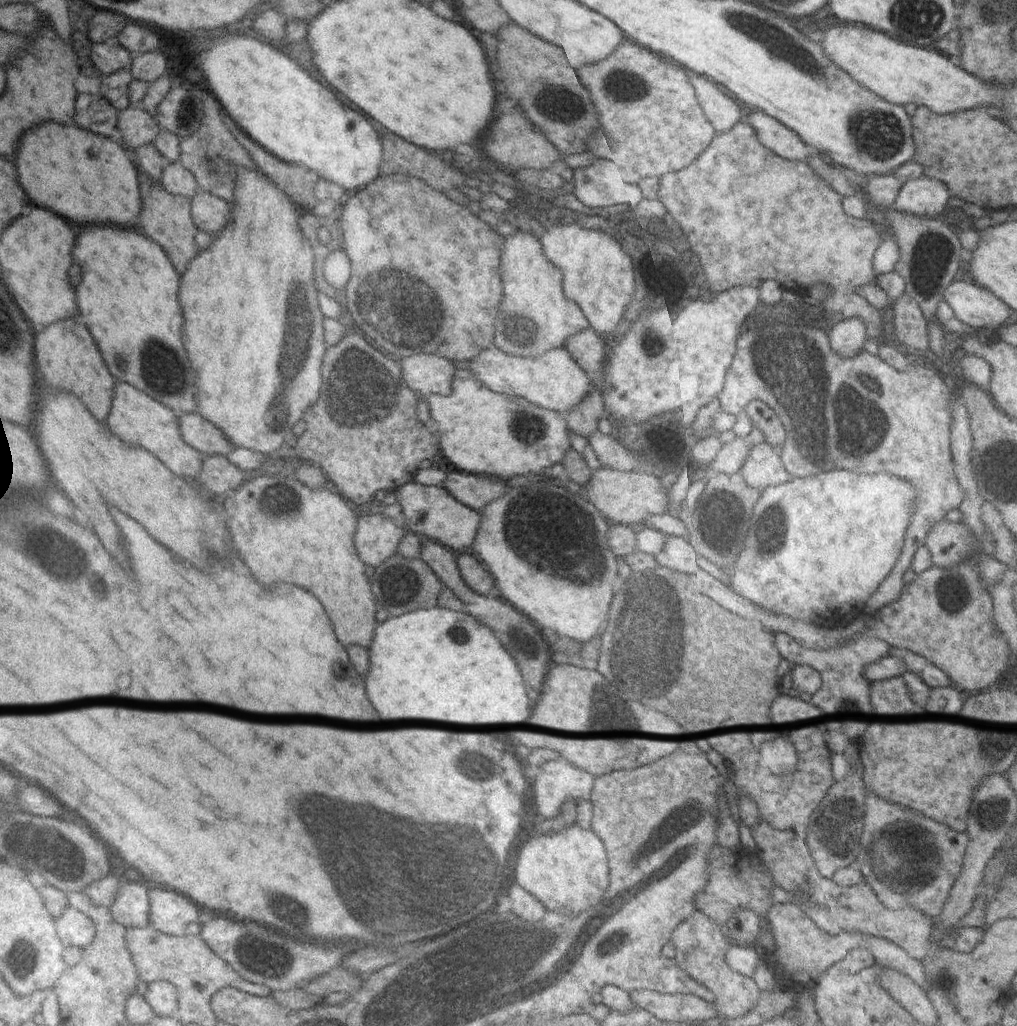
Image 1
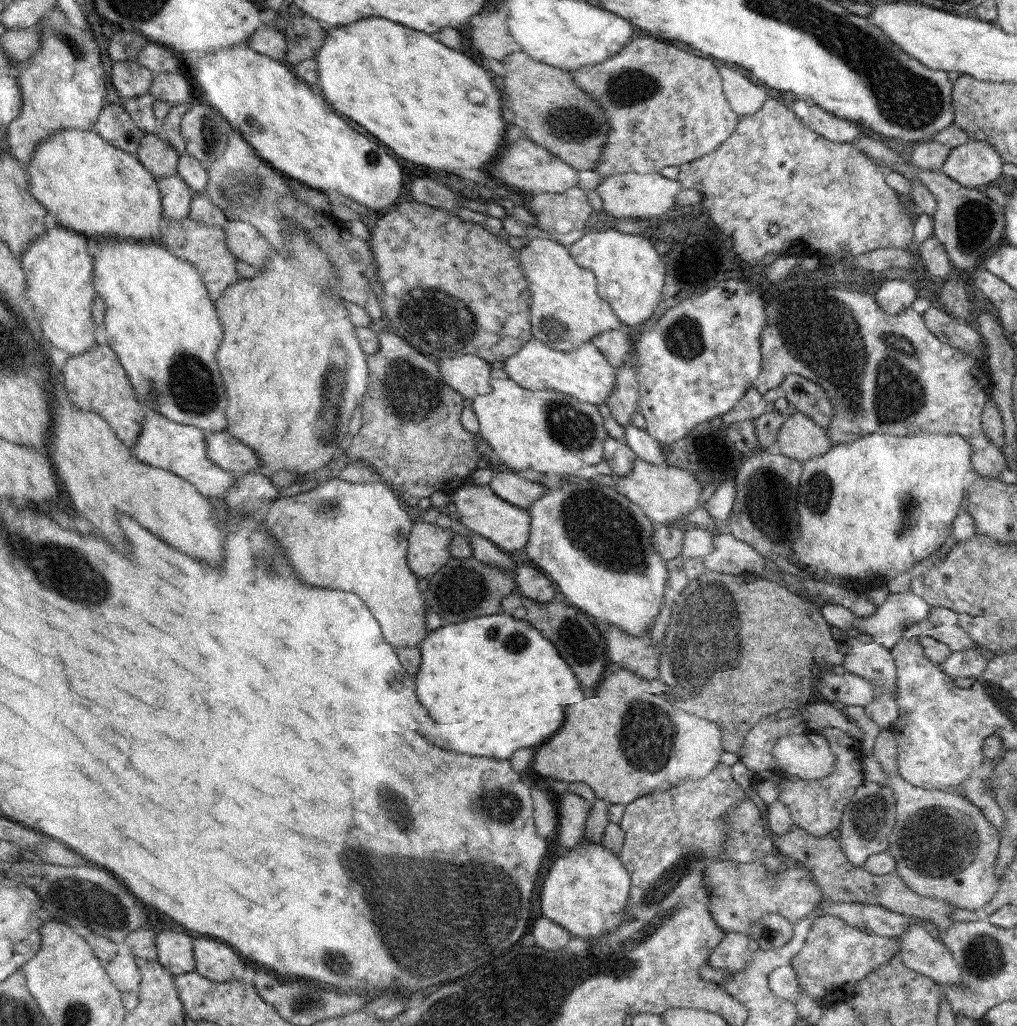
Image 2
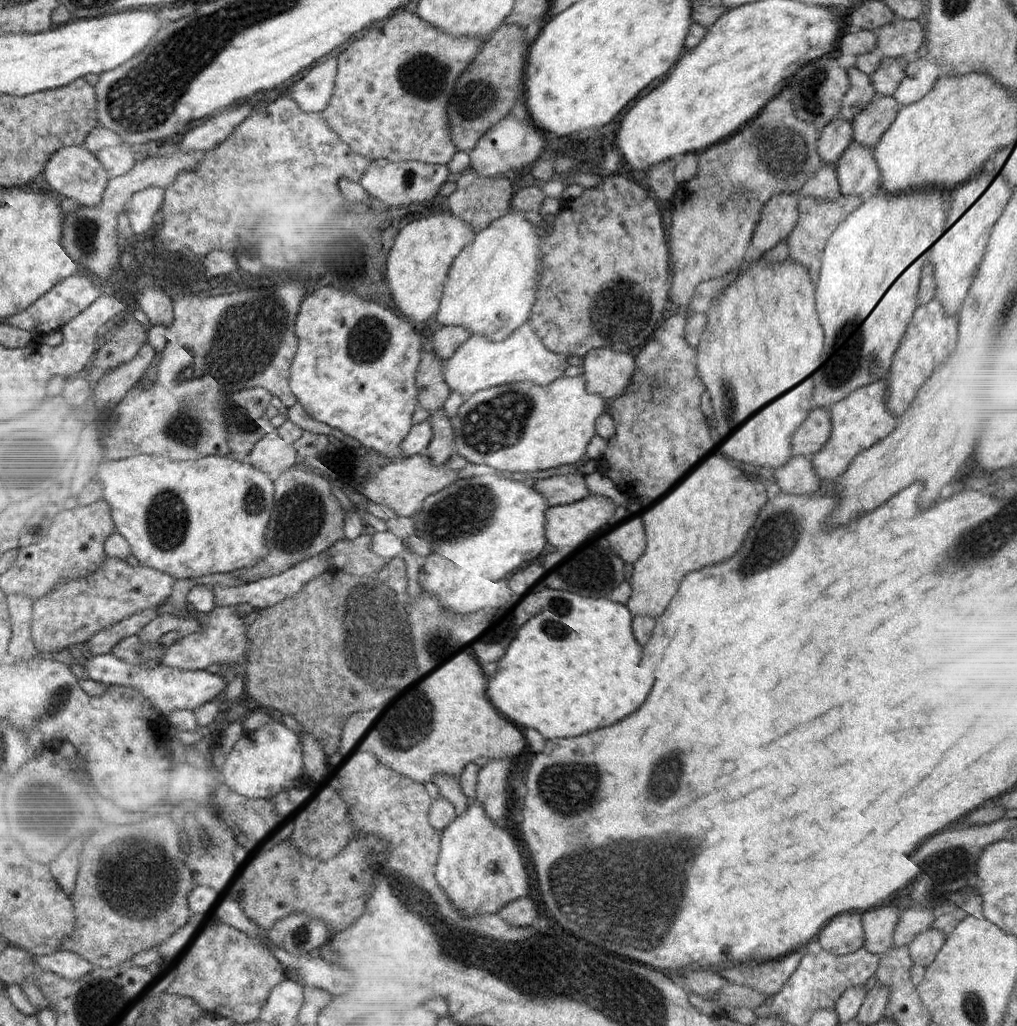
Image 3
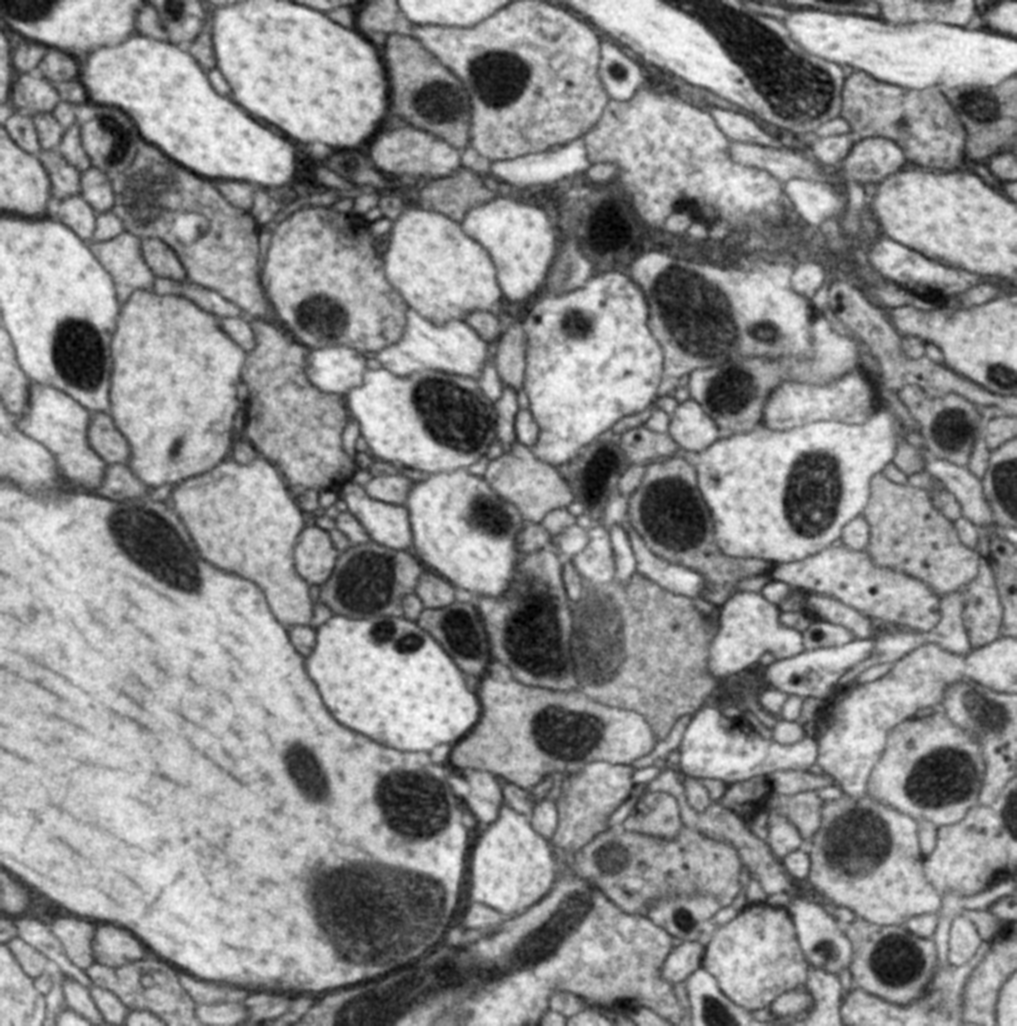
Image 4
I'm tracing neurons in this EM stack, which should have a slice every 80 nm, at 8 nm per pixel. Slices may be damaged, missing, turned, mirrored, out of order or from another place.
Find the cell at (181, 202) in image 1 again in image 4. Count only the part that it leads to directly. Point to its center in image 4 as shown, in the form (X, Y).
(122, 257)

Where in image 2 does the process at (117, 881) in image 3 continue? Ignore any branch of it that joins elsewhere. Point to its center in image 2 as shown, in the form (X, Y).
(945, 847)

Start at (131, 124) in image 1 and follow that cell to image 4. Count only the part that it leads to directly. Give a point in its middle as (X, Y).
(64, 178)

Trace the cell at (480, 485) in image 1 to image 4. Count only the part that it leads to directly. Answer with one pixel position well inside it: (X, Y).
(392, 489)

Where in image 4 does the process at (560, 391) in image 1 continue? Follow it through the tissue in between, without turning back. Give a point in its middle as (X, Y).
(456, 349)

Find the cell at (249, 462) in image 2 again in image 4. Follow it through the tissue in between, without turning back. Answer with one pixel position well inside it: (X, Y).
(104, 439)

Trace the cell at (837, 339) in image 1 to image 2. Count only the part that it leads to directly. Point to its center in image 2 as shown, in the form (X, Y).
(892, 296)

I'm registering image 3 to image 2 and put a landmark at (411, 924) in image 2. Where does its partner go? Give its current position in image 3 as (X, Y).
(657, 895)

